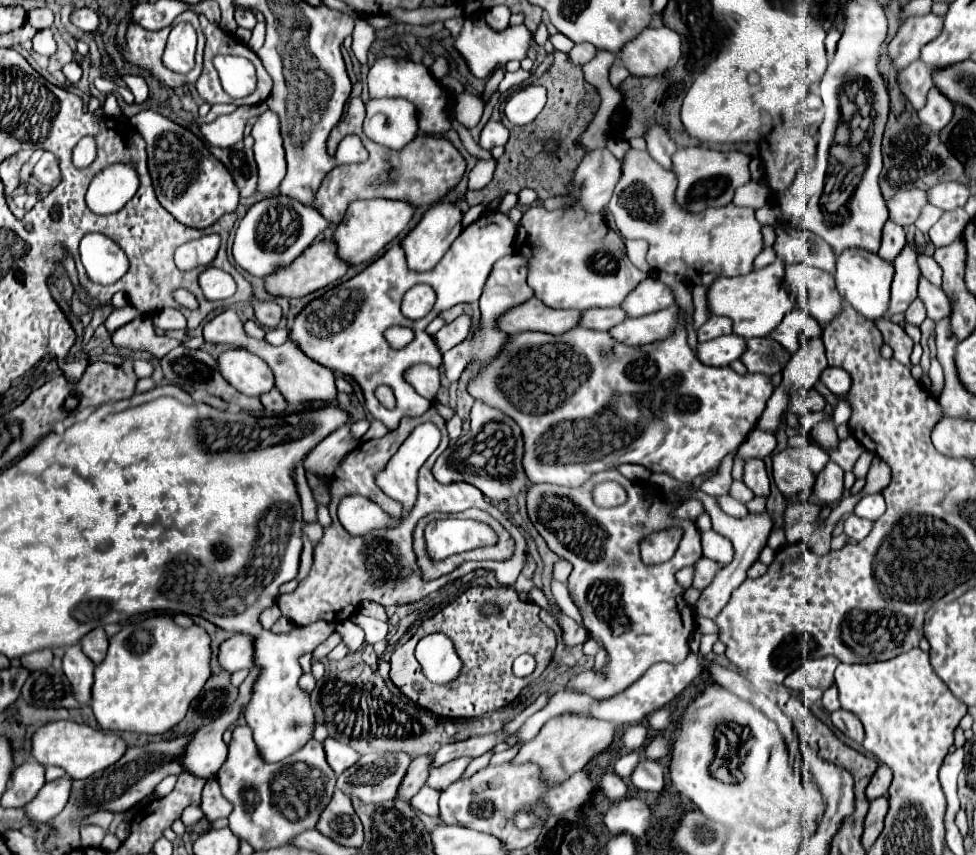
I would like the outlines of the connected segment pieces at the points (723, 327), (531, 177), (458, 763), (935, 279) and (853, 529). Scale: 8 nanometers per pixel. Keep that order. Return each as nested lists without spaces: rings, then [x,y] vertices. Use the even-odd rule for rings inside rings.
[[[711,315],[709,321],[697,329],[699,341],[709,341],[721,335],[731,335],[733,333],[733,321],[729,317],[719,317],[719,315]]]
[[[555,51],[555,61],[549,71],[537,81],[547,89],[547,103],[539,117],[523,127],[511,127],[509,121],[503,121],[509,129],[509,141],[505,145],[503,157],[497,159],[497,169],[493,181],[481,191],[467,191],[467,203],[489,205],[497,197],[505,193],[519,193],[523,187],[529,187],[537,193],[539,201],[549,197],[565,195],[571,175],[579,161],[583,159],[583,151],[575,147],[575,139],[583,133],[583,129],[593,119],[595,111],[599,109],[599,93],[597,89],[585,81],[581,67],[571,65],[565,53]],[[545,141],[557,141],[555,153],[545,153]]]
[[[457,757],[453,761],[447,761],[441,767],[435,767],[429,773],[427,785],[437,791],[445,791],[449,785],[453,785],[457,779],[461,779],[461,775],[465,773],[465,769],[469,767],[471,761],[473,761],[473,757]]]
[[[913,243],[913,247],[917,249],[917,263],[919,263],[919,269],[921,269],[923,277],[927,277],[933,285],[941,285],[941,275],[943,275],[943,271],[941,271],[941,267],[937,265],[937,261],[935,261],[931,255],[925,255],[917,243]]]
[[[849,515],[845,521],[843,521],[843,533],[855,541],[861,541],[869,535],[873,523],[869,519],[861,519],[857,515]]]

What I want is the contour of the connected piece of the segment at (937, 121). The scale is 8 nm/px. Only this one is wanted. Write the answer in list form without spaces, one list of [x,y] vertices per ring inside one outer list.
[[[933,87],[927,95],[927,105],[917,113],[925,125],[929,125],[933,131],[941,131],[951,121],[953,109],[955,109],[953,101],[949,101],[941,91]]]

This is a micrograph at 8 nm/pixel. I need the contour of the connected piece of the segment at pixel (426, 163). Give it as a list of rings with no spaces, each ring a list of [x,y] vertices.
[[[355,97],[349,101],[347,117],[339,125],[345,125],[345,133],[355,133],[363,139],[363,145],[369,151],[369,159],[357,165],[335,167],[323,179],[315,197],[315,207],[329,223],[341,223],[347,207],[357,199],[375,199],[375,197],[401,199],[419,207],[419,205],[431,205],[441,201],[449,191],[457,187],[457,183],[461,181],[467,169],[467,163],[465,163],[465,157],[457,151],[457,147],[453,147],[449,139],[419,133],[411,141],[411,145],[407,145],[401,151],[393,151],[365,137],[363,119],[365,119],[365,105],[361,97]]]

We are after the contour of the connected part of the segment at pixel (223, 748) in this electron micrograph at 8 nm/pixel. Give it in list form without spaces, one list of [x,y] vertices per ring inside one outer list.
[[[257,667],[249,671],[249,677],[239,687],[239,697],[231,705],[231,711],[223,713],[217,721],[211,721],[209,725],[195,731],[193,739],[185,749],[185,755],[181,757],[181,765],[185,767],[185,771],[205,779],[217,775],[217,769],[221,769],[227,757],[227,745],[221,741],[221,737],[229,729],[229,725],[233,725],[239,719],[243,707],[249,703],[249,695],[253,693],[253,681],[257,679],[257,673],[261,673],[261,669]]]

